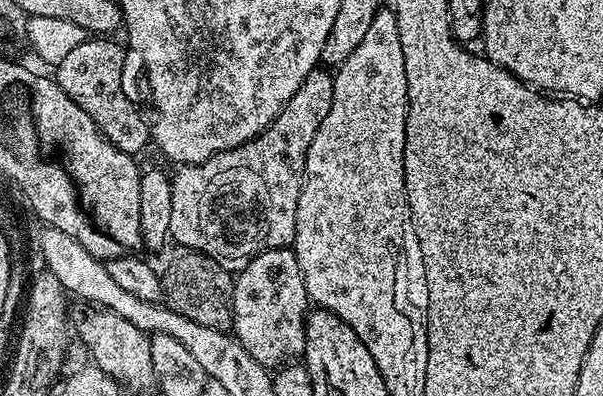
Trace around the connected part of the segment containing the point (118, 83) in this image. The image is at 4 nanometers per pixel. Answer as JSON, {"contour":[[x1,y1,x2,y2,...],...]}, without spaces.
{"contour":[[87,37,63,61,55,64,55,78,71,100,91,117,107,141,125,154,140,156,140,151,151,143,151,127,137,112,135,104,125,92,125,55,124,46,112,43,109,37]]}

